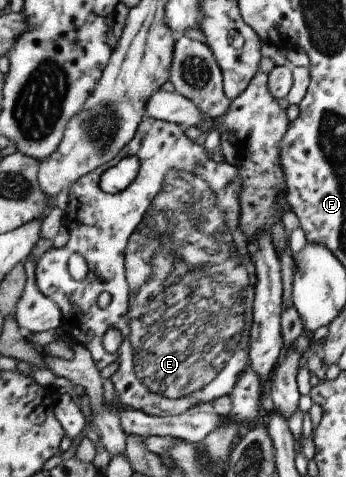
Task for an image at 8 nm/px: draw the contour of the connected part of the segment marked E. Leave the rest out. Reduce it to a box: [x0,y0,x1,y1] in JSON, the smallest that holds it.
[37,114,257,417]

